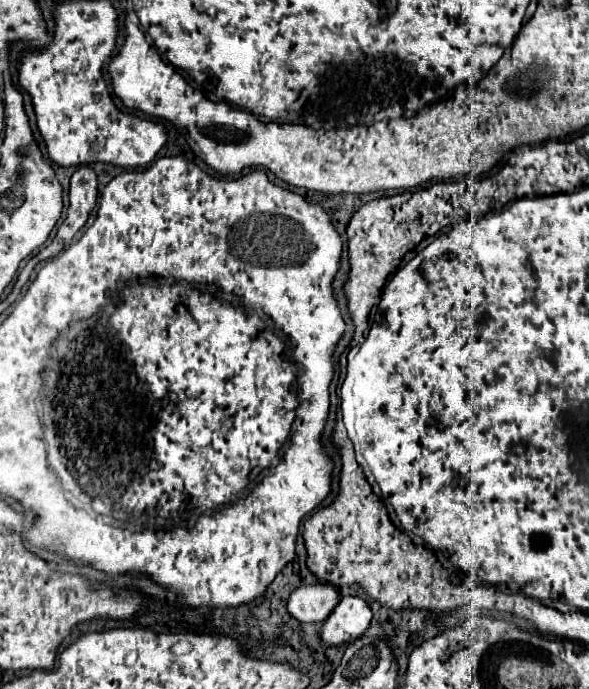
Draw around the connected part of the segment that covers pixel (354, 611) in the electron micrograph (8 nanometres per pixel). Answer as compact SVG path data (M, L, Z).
M345 596L323 624L321 638L329 646L347 644L361 636L371 624L371 608L359 596Z

